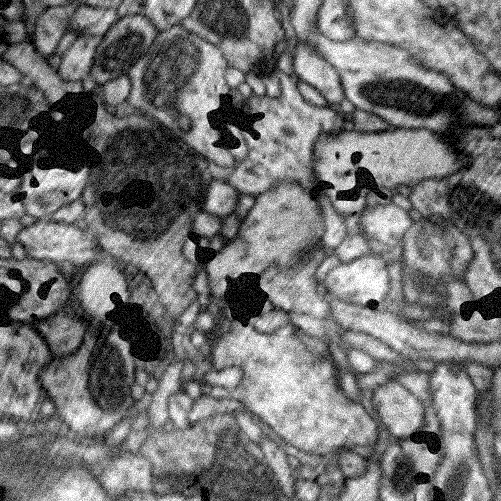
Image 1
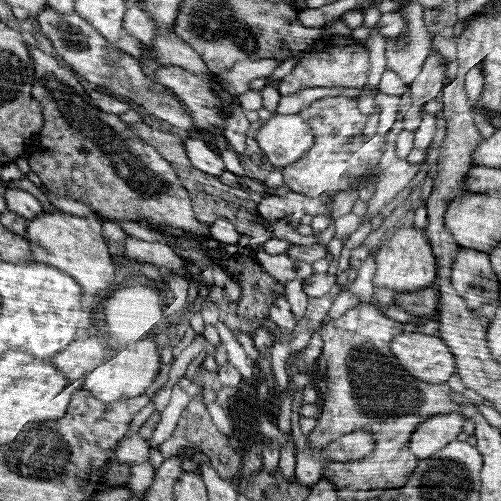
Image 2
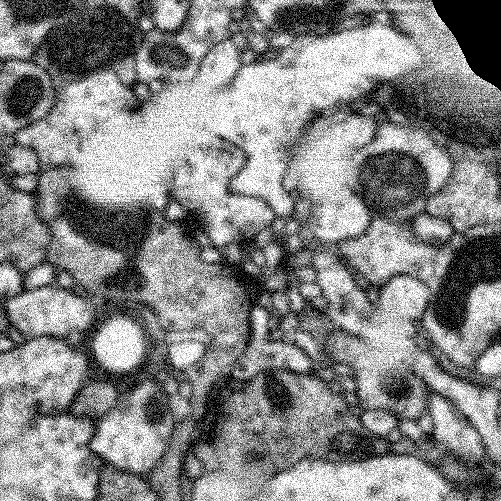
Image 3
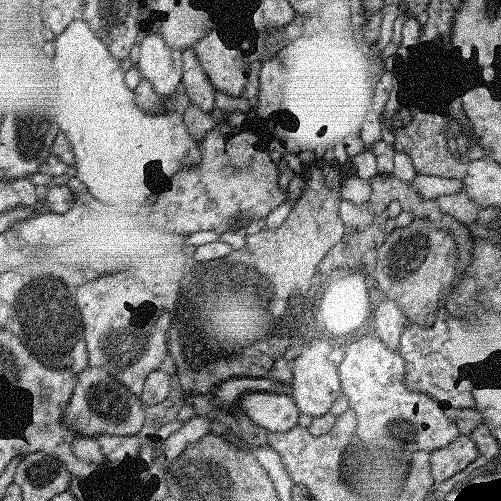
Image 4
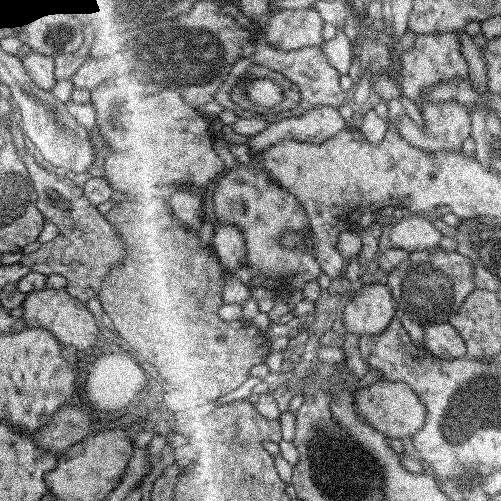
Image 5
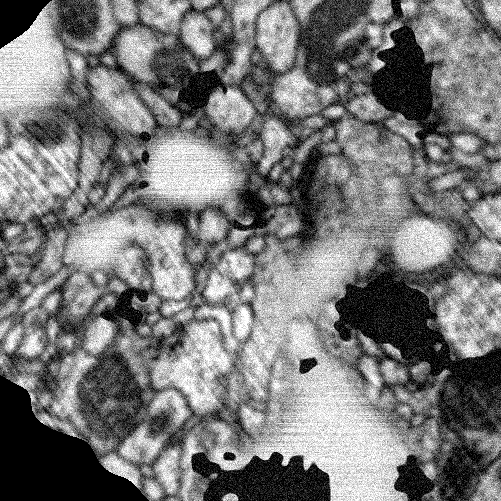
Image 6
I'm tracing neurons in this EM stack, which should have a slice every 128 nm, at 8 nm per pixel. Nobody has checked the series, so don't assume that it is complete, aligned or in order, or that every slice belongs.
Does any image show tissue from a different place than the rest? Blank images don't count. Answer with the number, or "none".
none

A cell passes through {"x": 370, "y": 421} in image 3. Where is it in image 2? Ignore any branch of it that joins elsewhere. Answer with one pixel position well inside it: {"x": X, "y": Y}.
{"x": 322, "y": 498}

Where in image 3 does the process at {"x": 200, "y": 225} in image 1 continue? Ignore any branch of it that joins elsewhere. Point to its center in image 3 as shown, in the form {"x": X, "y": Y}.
{"x": 174, "y": 211}

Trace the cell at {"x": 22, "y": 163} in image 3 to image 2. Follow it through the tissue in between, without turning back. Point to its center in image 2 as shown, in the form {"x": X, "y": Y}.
{"x": 112, "y": 105}

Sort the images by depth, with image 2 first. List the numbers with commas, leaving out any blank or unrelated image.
2, 6, 5, 3, 4, 1

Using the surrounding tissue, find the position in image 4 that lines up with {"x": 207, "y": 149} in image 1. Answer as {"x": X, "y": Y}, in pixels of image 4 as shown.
{"x": 178, "y": 272}

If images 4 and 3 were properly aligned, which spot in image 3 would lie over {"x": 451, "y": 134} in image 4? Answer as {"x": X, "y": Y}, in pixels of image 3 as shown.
{"x": 269, "y": 453}

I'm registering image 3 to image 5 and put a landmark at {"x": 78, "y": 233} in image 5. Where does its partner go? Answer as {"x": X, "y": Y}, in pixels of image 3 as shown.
{"x": 23, "y": 214}

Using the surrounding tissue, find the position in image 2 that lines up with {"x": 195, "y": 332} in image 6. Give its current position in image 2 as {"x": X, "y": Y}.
{"x": 231, "y": 121}

